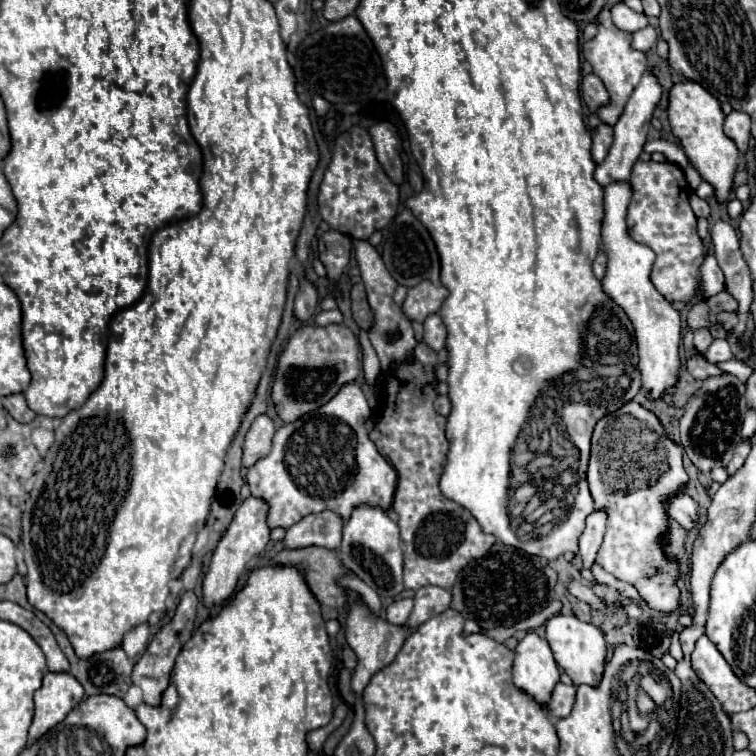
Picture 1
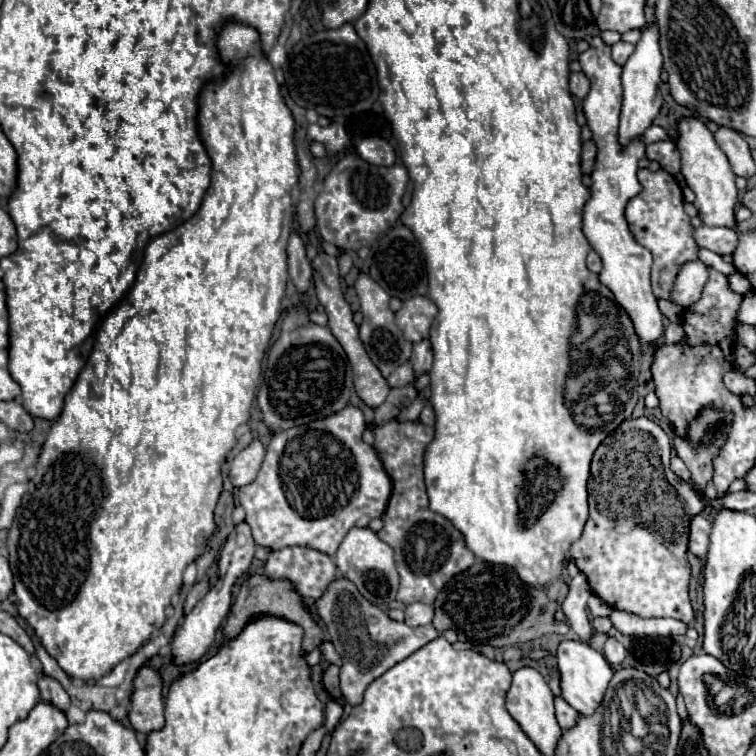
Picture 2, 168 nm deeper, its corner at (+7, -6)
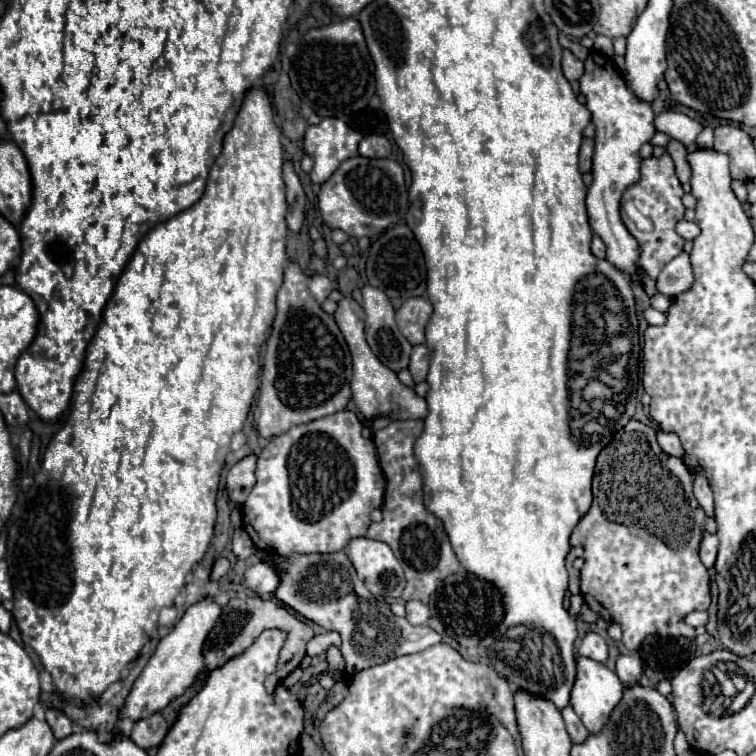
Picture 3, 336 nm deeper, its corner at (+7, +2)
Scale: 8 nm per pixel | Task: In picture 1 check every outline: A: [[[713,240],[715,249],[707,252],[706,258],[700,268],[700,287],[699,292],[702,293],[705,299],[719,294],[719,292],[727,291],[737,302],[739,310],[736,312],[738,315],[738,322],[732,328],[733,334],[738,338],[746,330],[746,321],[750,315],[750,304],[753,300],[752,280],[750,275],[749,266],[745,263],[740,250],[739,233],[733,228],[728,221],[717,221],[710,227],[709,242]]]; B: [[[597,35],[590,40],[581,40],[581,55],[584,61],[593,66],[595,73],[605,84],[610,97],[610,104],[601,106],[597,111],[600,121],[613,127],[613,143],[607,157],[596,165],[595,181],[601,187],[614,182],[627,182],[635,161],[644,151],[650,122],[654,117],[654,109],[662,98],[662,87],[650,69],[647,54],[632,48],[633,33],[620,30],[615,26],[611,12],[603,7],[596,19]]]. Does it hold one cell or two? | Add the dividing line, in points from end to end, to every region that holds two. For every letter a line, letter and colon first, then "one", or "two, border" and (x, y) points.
A: two, border (712, 250), (716, 262), (724, 275), (725, 290)
B: two, border (647, 68), (634, 86), (613, 126)

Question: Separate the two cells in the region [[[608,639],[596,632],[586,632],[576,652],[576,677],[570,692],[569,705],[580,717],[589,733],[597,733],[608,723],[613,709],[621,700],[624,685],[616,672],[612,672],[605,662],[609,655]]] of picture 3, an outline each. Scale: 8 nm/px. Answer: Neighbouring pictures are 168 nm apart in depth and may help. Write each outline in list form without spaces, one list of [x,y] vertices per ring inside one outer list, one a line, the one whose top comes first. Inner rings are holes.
[[[586,632],[581,639],[577,653],[587,658],[598,660],[602,663],[607,661],[609,655],[608,639],[596,632]]]
[[[576,652],[576,677],[570,692],[569,705],[580,717],[589,733],[597,733],[608,723],[613,709],[621,700],[624,685],[616,672],[612,672],[605,663],[582,656]]]

